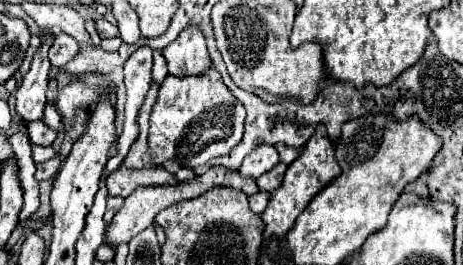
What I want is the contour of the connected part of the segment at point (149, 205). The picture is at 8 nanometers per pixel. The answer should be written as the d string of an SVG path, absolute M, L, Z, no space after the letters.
M214 166L210 168L206 174L202 176L196 176L194 180L188 180L188 182L178 182L178 186L140 186L138 190L134 190L134 194L130 194L122 206L122 210L114 216L112 224L108 226L108 232L106 232L106 242L112 244L112 246L118 246L122 242L130 242L132 236L136 236L140 230L148 228L152 222L154 222L154 216L176 204L176 202L182 202L182 200L190 200L190 198L198 198L200 194L208 192L210 188L214 186L228 186L228 188L236 188L236 190L242 190L244 194L254 194L258 192L258 186L256 186L256 180L252 178L242 178L238 174L238 170L226 170L224 166Z

